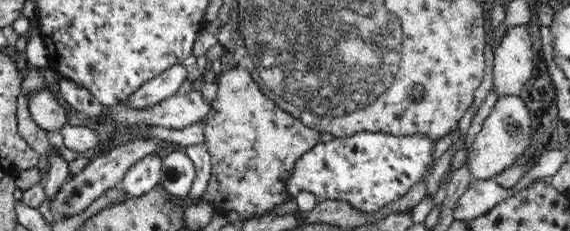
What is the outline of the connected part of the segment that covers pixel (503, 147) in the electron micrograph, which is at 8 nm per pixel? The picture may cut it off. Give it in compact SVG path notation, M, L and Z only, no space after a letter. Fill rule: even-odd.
M504 95L492 107L490 115L484 119L480 133L472 145L472 153L468 155L468 165L472 179L476 181L490 181L492 177L504 173L514 161L528 149L530 145L530 113L526 103L516 95Z

